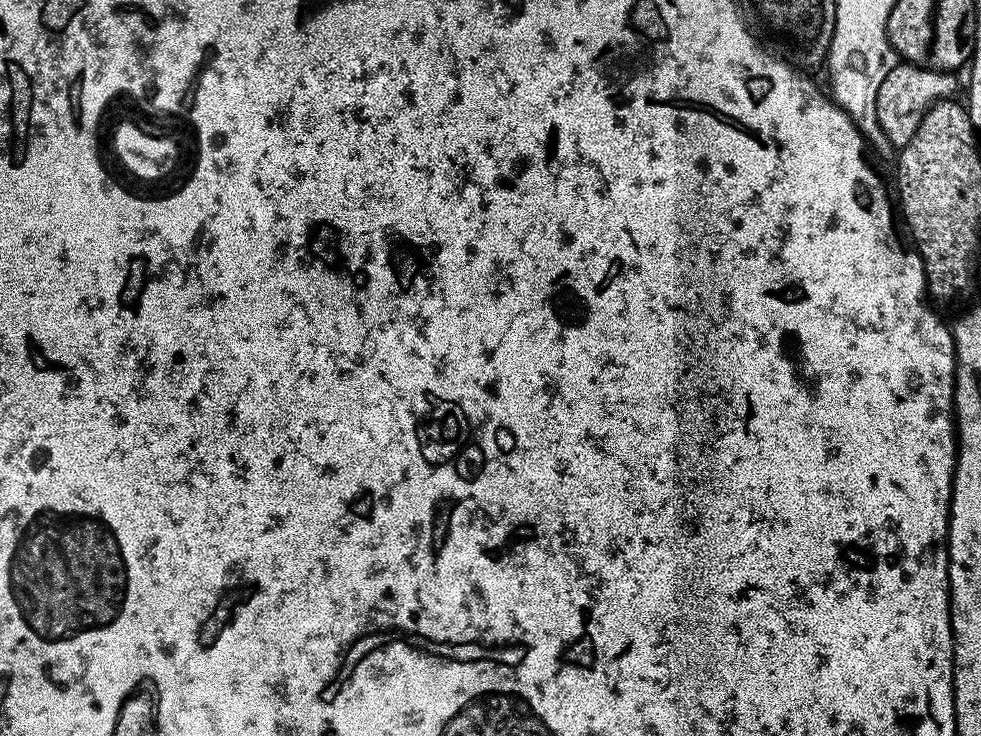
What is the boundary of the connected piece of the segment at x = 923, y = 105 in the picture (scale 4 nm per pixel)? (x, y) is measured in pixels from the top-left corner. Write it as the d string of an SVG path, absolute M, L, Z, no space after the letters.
M897 63L878 88L877 125L896 150L902 149L914 138L914 130L922 118L940 100L955 97L957 77L951 72L937 72L934 68L922 68L918 64Z

